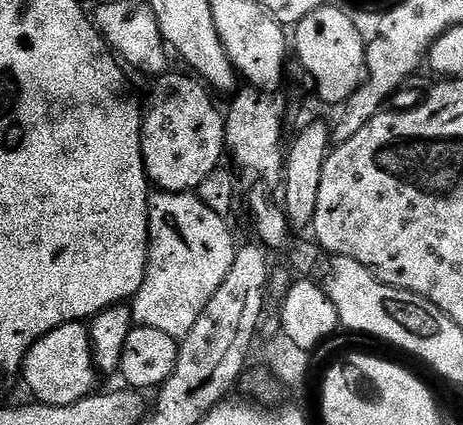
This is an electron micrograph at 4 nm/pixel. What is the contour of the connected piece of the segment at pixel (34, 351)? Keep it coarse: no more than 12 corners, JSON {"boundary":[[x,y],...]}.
{"boundary":[[66,322],[32,344],[21,378],[44,406],[88,398],[90,329]]}

